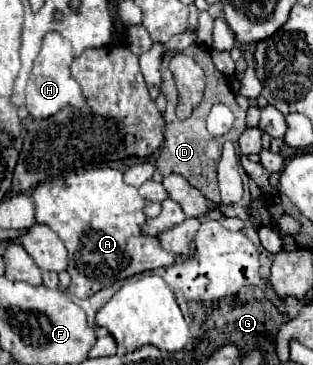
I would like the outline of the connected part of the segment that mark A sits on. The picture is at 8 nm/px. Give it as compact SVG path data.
M95 167L78 172L71 172L66 177L58 177L53 180L46 180L46 183L40 183L34 193L32 193L34 205L36 205L36 223L44 223L52 227L58 237L64 241L68 249L68 273L72 277L68 293L86 299L94 295L96 291L122 281L126 277L152 271L158 267L168 267L178 261L180 255L166 251L160 245L158 237L148 237L142 233L146 225L146 215L144 215L144 205L146 199L138 195L138 189L128 185L124 181L122 171L112 167Z

